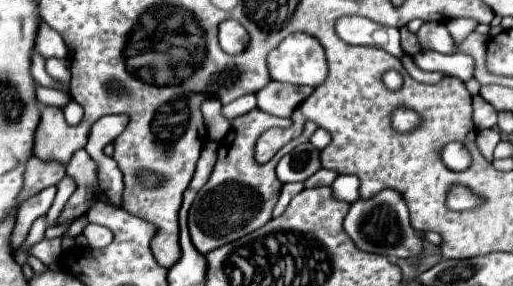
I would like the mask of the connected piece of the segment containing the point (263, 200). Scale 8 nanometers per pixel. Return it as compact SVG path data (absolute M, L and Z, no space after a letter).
M256 108L256 110L236 118L232 122L230 132L220 140L214 172L212 172L210 180L202 186L202 190L196 194L190 214L188 214L188 228L190 228L192 242L202 254L208 254L214 248L220 248L228 242L234 242L234 240L258 230L260 226L264 226L272 218L272 208L274 208L280 188L282 188L282 182L274 174L278 160L286 152L292 152L296 146L308 142L318 128L314 122L306 122L299 137L278 151L278 154L270 162L258 164L254 160L256 140L262 132L266 132L272 126L292 126L292 120L276 118L276 116L266 114Z

